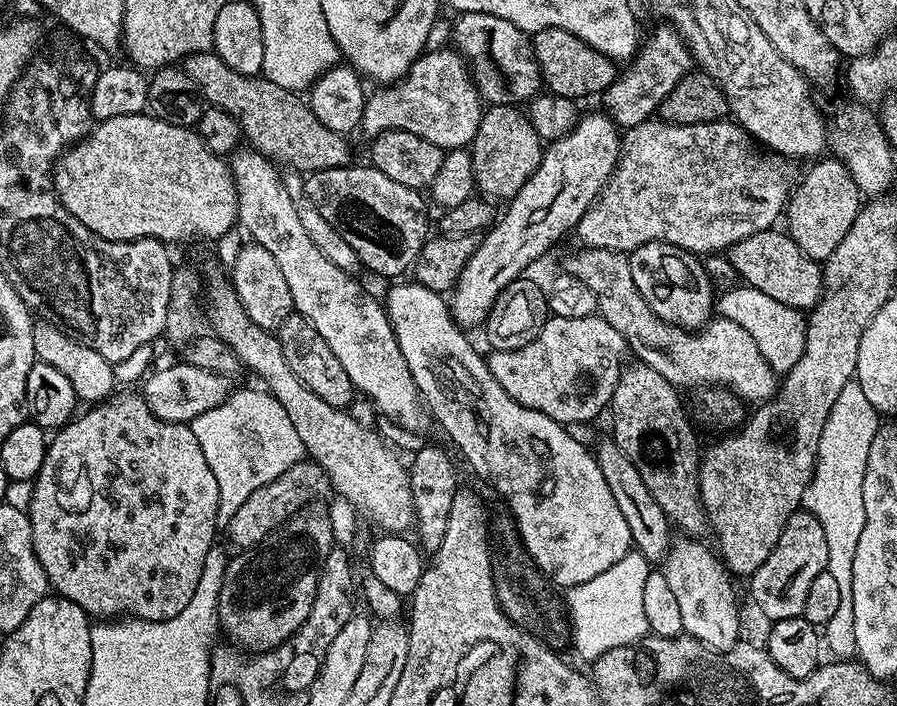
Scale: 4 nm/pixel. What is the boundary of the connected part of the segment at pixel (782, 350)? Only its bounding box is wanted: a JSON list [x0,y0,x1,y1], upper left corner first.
[714,286,806,374]

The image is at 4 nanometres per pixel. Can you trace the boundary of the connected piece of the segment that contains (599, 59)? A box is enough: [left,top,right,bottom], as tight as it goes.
[530,28,617,102]

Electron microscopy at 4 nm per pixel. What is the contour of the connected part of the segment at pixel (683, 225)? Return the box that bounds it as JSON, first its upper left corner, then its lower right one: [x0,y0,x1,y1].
[574,118,793,254]

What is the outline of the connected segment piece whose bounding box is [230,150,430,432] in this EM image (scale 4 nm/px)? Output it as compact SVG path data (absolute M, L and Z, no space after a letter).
M240 150L231 157L230 167L234 186L238 194L238 224L249 232L251 239L257 244L266 246L270 254L274 254L274 262L282 269L282 275L286 278L286 286L290 286L290 298L293 309L299 315L305 316L322 334L322 338L334 350L338 362L350 374L350 382L359 393L369 396L376 403L376 408L388 420L393 420L400 428L408 432L424 432L430 425L430 413L420 398L420 391L410 374L410 366L406 366L406 358L402 358L402 350L396 341L396 335L392 329L392 323L388 320L385 305L379 299L371 297L360 285L359 279L353 278L349 273L338 270L314 242L310 242L309 235L302 227L302 218L298 218L296 202L290 198L286 190L283 177L278 171L277 165L267 156L255 150Z

